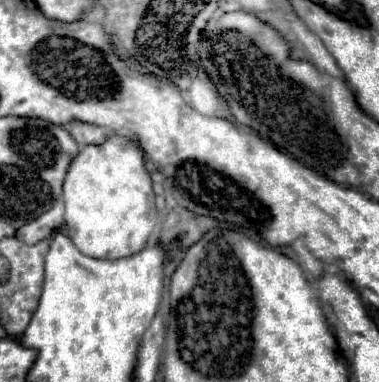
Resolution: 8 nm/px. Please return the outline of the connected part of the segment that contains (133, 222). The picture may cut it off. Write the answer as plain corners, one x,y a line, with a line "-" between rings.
110,136
102,144
82,146
64,180
66,230
78,250
94,258
124,258
140,252
152,238
156,206
144,152
136,140

